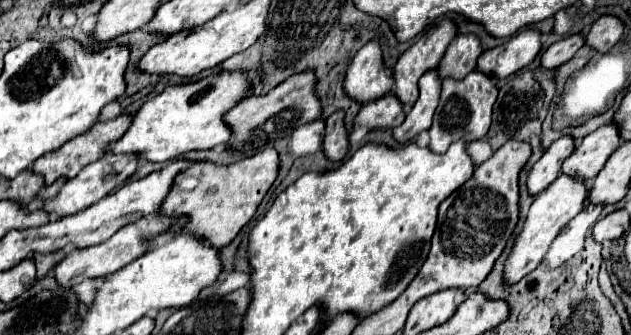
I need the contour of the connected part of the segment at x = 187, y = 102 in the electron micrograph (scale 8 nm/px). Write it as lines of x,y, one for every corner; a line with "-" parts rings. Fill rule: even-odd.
218,71
196,83
168,85
160,95
152,97
134,115
130,129
122,139
112,143
112,153
142,153
148,161
176,159
192,149
210,149
224,145
232,139
232,127
224,121
224,115
250,93
248,71

